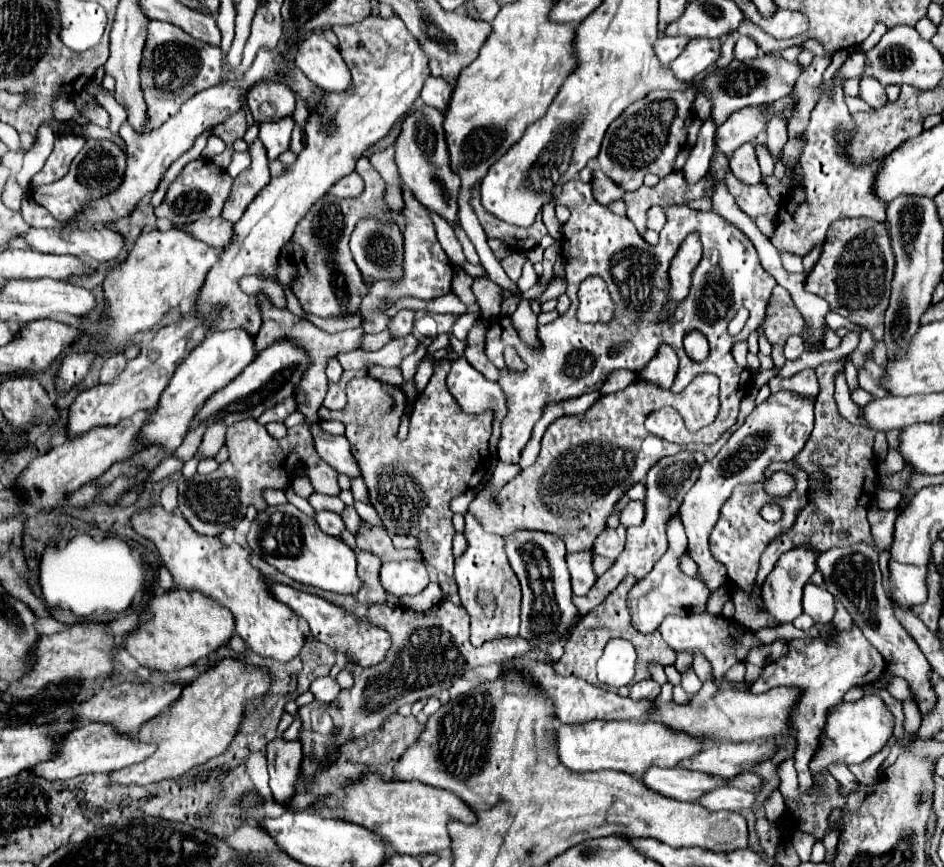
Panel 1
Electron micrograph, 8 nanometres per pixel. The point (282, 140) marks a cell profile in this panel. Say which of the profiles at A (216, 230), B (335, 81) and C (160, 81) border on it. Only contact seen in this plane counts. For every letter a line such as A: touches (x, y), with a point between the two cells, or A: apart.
A: apart
B: apart
C: apart

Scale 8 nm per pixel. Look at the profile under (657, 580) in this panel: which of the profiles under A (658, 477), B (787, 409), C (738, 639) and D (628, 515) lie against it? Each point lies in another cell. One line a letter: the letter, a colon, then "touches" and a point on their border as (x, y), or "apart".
A: touches (667, 546)
B: touches (684, 529)
C: touches (678, 614)
D: apart

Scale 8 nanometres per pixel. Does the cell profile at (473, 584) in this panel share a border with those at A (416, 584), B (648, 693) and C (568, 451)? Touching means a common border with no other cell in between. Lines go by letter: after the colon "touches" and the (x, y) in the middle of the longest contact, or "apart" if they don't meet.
A: apart
B: apart
C: touches (482, 525)

